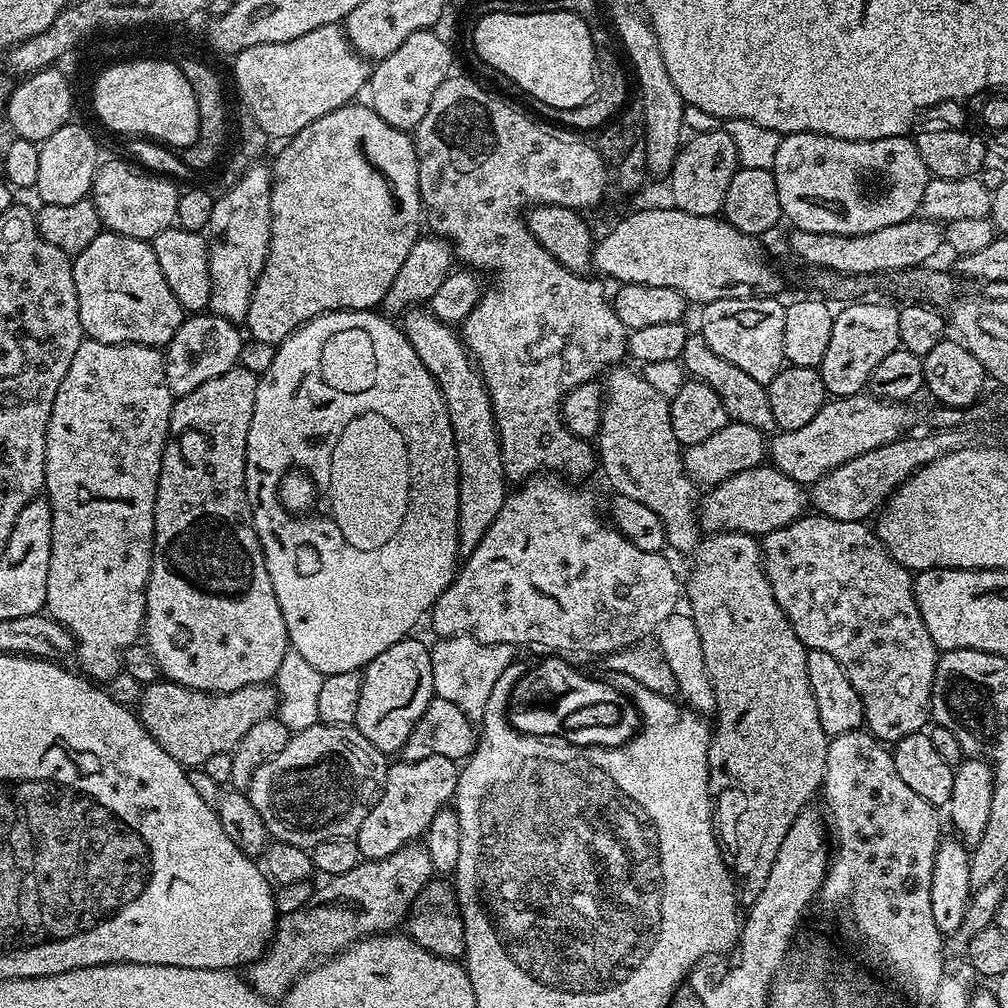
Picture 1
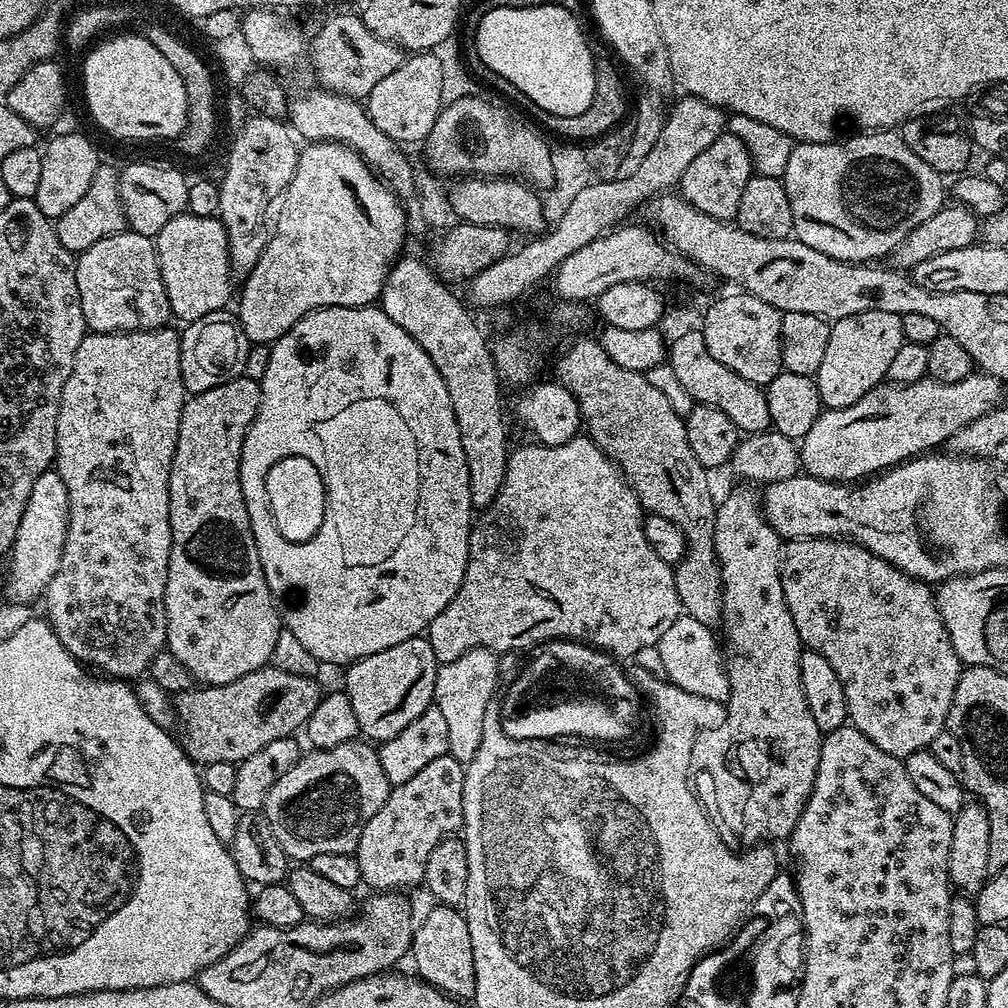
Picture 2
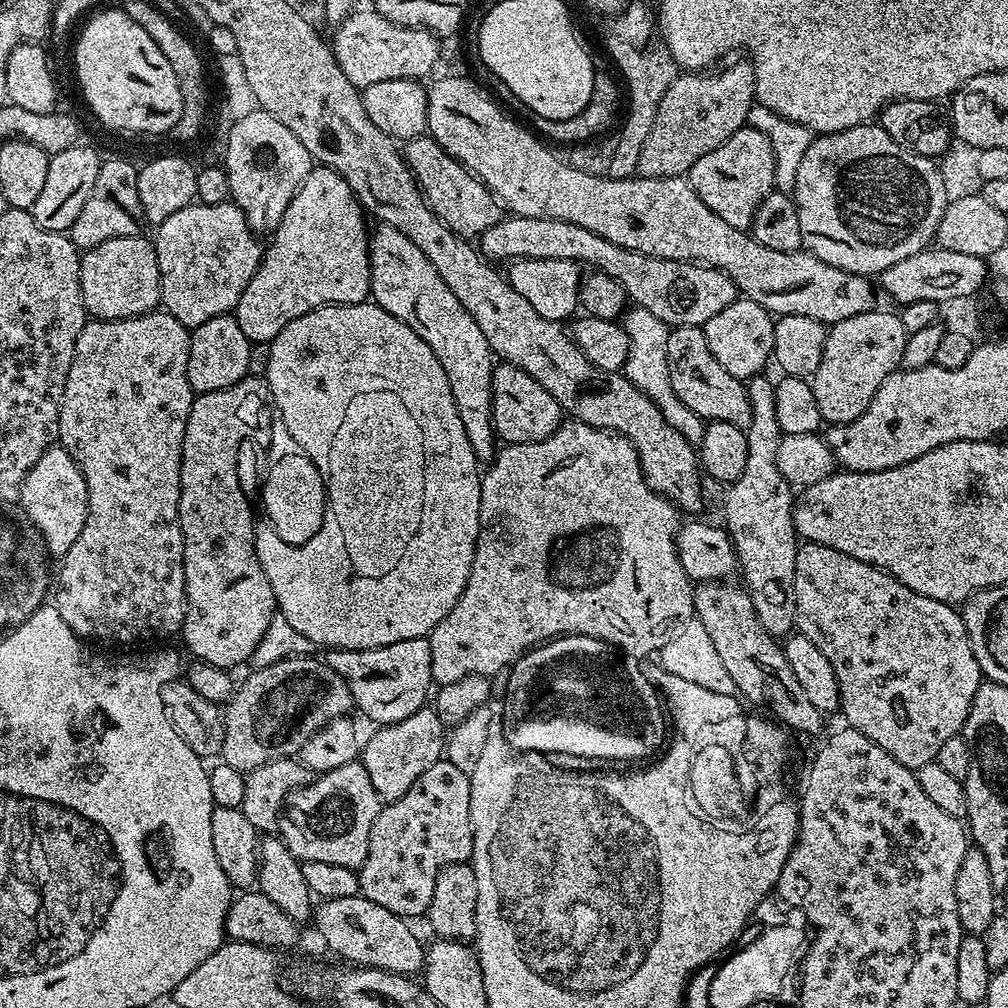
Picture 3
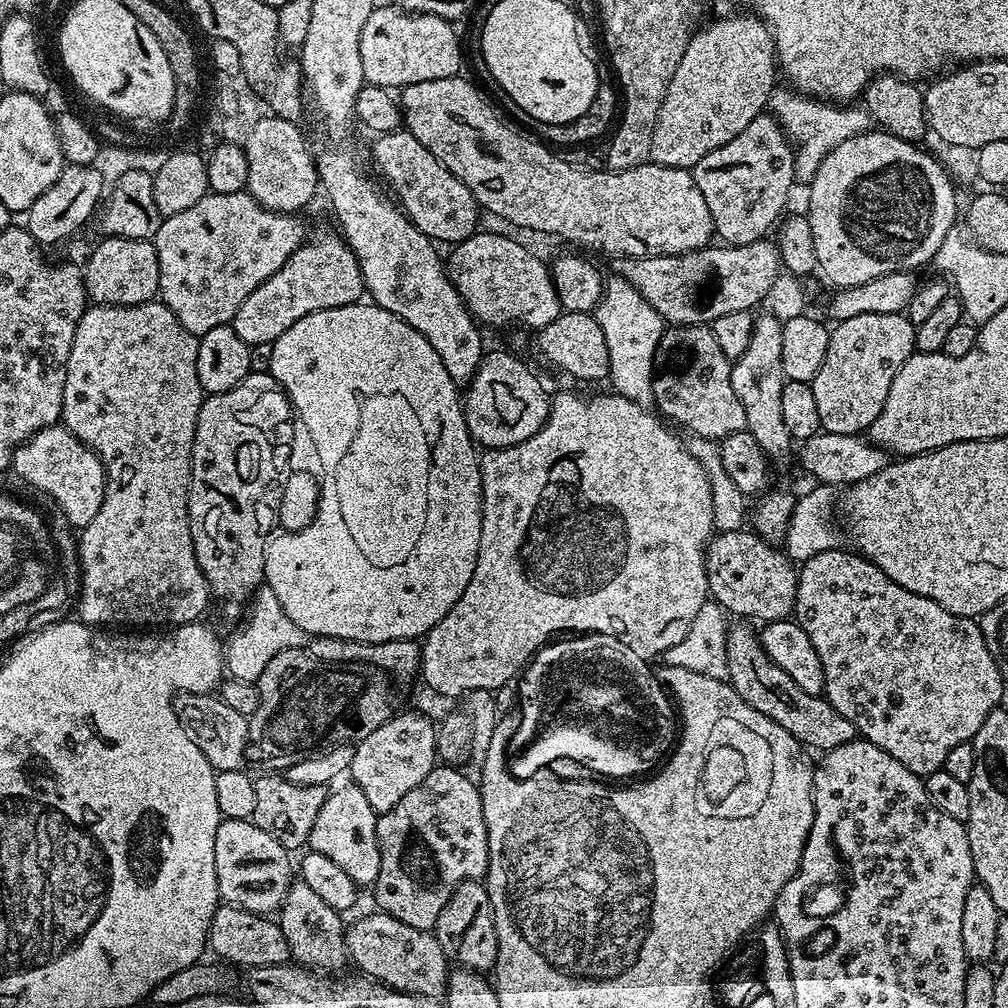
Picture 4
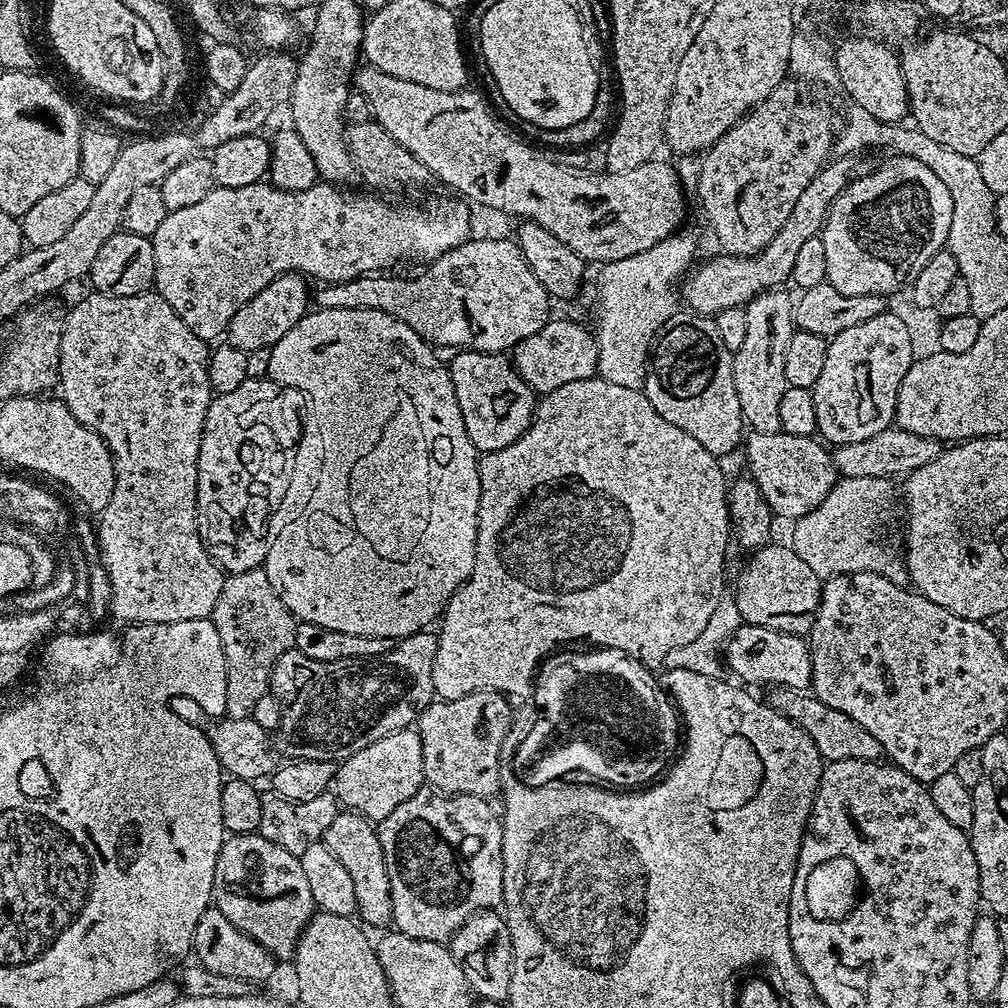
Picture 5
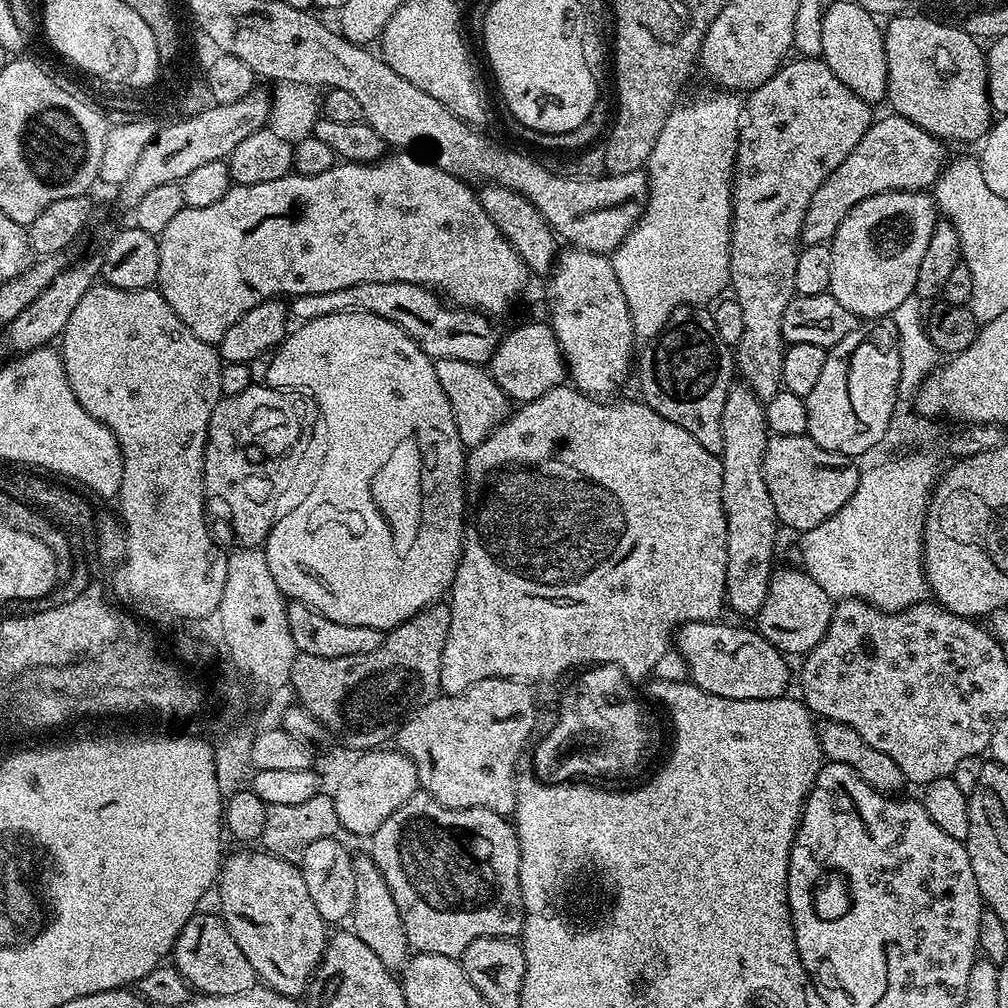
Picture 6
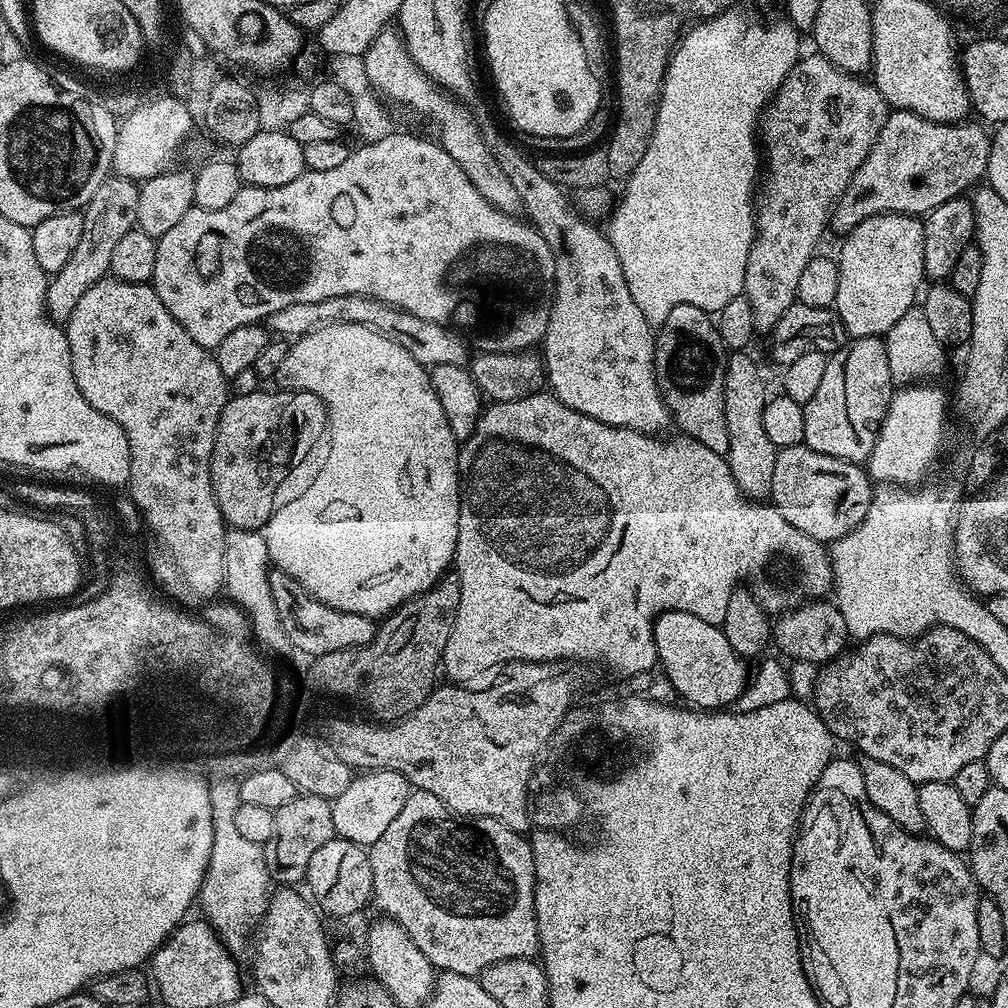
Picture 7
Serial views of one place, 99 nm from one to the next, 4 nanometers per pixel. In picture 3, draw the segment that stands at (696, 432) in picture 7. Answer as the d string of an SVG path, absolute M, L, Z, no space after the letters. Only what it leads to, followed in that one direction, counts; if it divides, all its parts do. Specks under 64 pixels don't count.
M673 327L669 331L668 341L666 342L666 358L670 366L670 386L674 386L674 394L687 408L694 410L694 414L701 416L705 422L713 420L730 422L734 426L745 430L750 426L750 398L745 381L734 378L734 374L728 373L718 363L718 358L714 358L714 354L710 354L710 345L706 343L706 334L703 327Z

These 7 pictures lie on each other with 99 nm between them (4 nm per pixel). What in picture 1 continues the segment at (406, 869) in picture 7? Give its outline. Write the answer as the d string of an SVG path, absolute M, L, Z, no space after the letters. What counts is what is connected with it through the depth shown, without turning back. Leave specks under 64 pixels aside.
M435 756L418 762L401 759L399 763L389 763L378 802L356 831L354 839L363 859L381 860L419 841L438 810L453 803L460 777L457 761Z

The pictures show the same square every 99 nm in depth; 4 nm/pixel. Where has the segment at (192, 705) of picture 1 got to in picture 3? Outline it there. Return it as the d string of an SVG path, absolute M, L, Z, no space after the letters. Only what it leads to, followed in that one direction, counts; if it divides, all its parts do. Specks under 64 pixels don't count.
M311 655L289 656L265 668L249 671L244 681L239 681L227 704L224 713L223 763L234 766L234 770L250 773L268 760L295 757L306 746L306 742L322 726L326 726L339 716L347 716L353 711L352 695L348 683L323 659L312 660Z

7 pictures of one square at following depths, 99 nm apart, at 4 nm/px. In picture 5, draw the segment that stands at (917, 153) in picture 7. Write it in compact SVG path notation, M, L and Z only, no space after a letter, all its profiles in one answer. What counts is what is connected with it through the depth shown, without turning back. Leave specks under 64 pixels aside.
M837 155L829 159L820 172L814 174L810 186L802 190L798 202L794 202L794 210L790 210L790 218L786 218L782 230L778 230L778 234L770 238L770 242L761 252L755 256L715 254L716 256L710 257L709 260L702 261L700 269L698 264L695 271L683 281L678 292L679 299L683 303L685 300L688 303L685 305L699 316L714 318L722 310L743 308L758 294L779 289L783 285L780 283L783 280L787 281L792 275L794 261L798 258L798 249L807 239L821 235L824 220L828 217L828 207L853 175L852 162L852 156Z

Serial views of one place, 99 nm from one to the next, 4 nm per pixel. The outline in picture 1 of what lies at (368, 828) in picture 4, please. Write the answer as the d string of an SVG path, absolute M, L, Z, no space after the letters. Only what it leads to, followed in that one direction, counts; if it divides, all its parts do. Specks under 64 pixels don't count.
M319 723L291 733L286 746L282 746L274 758L258 766L246 791L250 802L254 802L254 810L262 814L262 822L266 822L268 835L273 841L311 850L318 846L318 842L355 837L358 826L362 826L366 814L370 814L374 802L378 802L388 765L385 753L366 742L355 726Z

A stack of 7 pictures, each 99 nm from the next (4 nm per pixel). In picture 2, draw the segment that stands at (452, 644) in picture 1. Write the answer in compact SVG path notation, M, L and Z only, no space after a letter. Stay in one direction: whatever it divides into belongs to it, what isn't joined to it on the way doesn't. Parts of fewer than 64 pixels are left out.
M475 648L454 662L437 667L433 705L446 719L449 755L460 763L467 764L473 760L482 740L483 715L496 694L498 660L497 653L488 648Z

